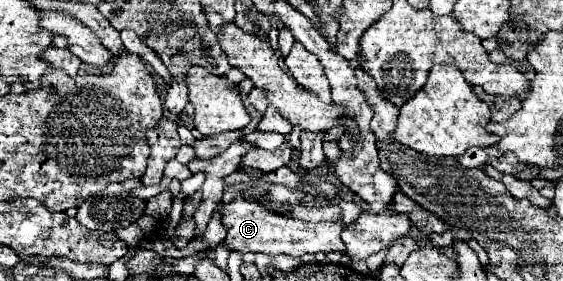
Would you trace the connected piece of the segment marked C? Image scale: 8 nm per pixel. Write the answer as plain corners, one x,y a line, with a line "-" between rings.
235,198
235,202
229,204
219,204
219,212
223,216
223,224
227,228
227,238
225,242
229,244
231,250
237,252
263,252
269,256
277,254
287,254
293,258
301,258
307,252
339,252
347,256
347,250
341,240
343,232
343,222
303,222
291,216
283,216
277,212
269,212
259,208
259,204
245,200
245,198

